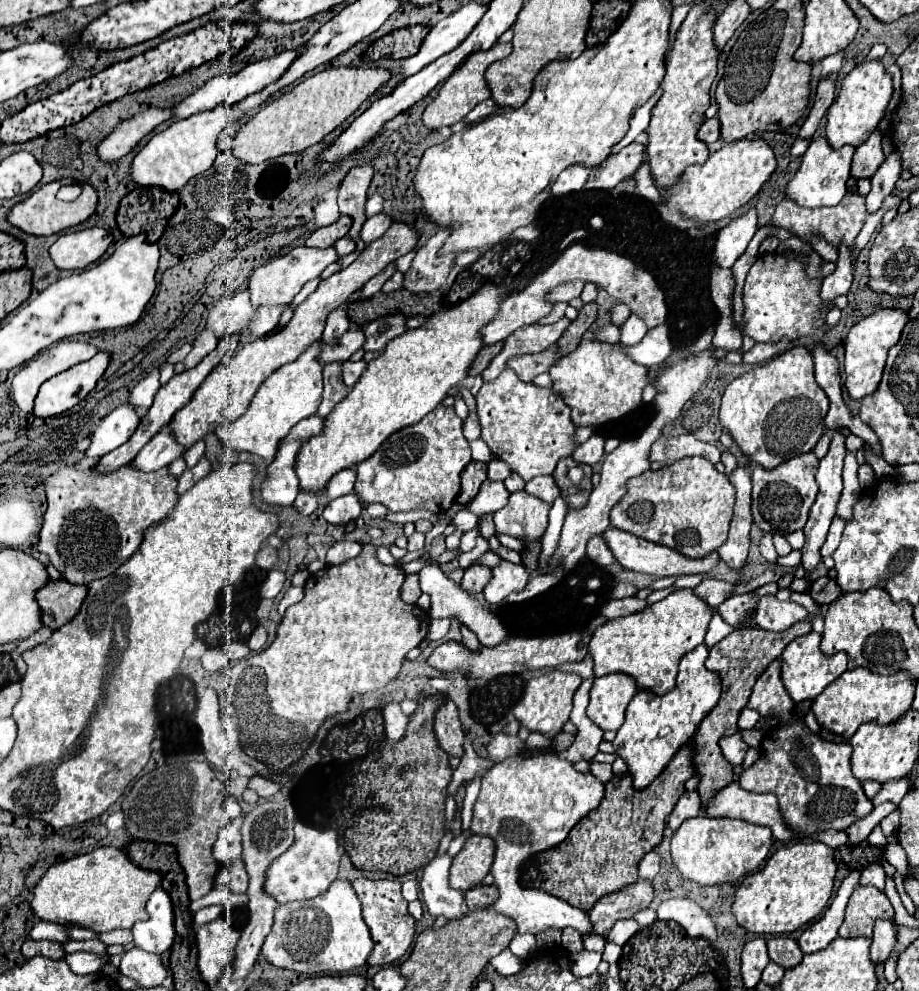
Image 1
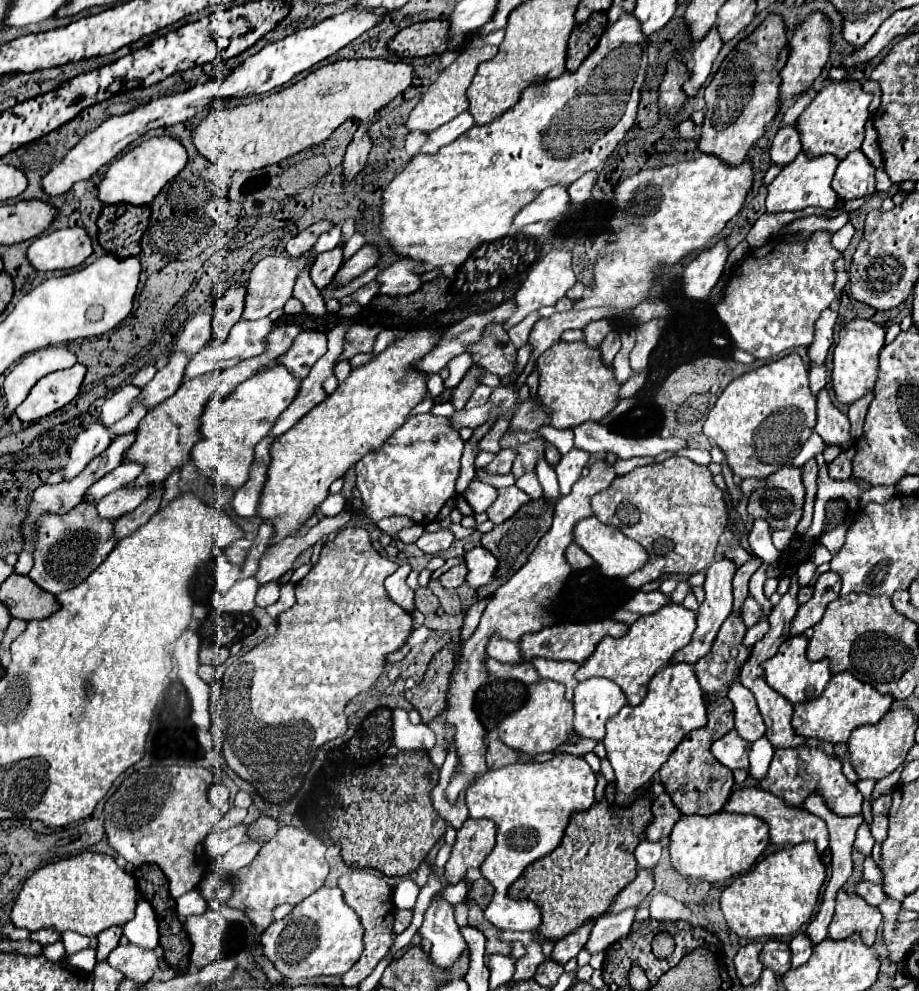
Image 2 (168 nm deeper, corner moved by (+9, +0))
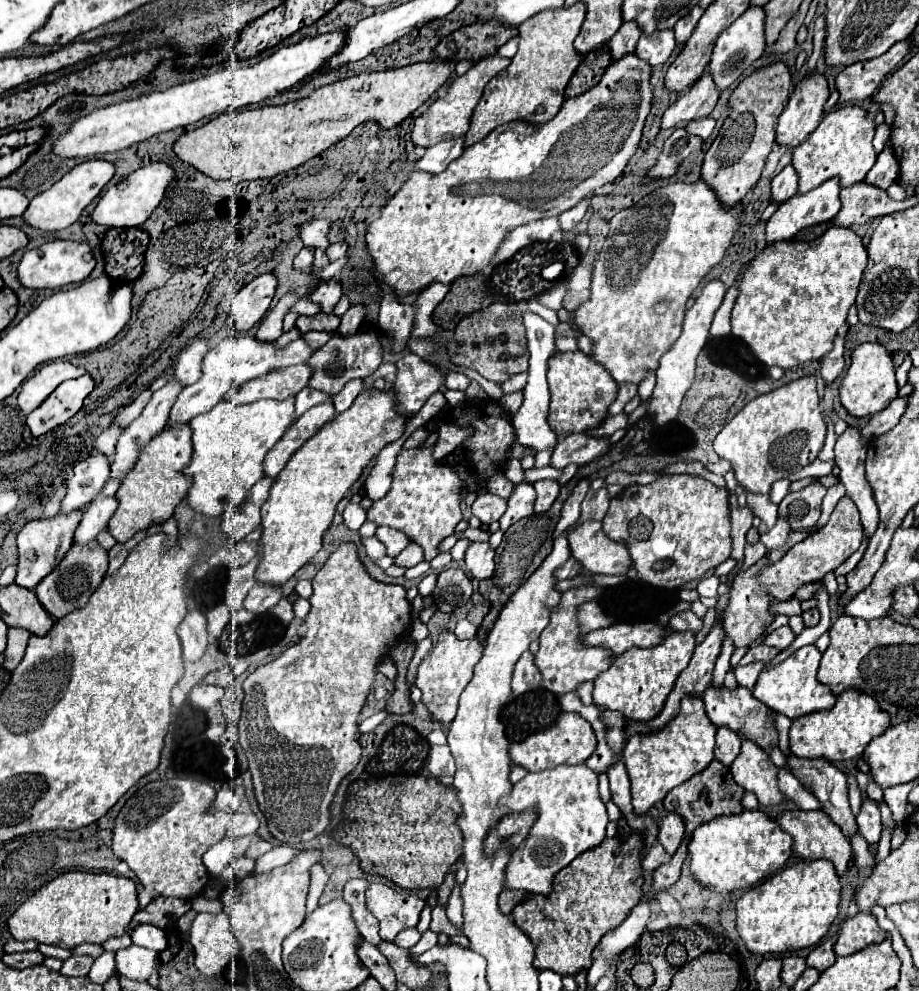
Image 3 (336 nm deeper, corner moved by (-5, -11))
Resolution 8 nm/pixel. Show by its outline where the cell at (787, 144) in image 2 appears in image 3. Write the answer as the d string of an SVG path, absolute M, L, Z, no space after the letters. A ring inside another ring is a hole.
M788 164L772 180L772 200L782 204L784 200L794 196L796 192L798 192L798 172L796 172L796 168L792 164Z

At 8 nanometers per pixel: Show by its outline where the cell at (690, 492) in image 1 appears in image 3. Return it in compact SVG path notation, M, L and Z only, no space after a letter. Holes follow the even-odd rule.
M696 474L658 476L652 484L624 488L616 498L612 498L612 504L602 522L604 532L612 540L624 542L628 546L638 576L654 588L674 590L686 582L700 580L708 570L728 560L732 552L728 490L718 488L710 480Z

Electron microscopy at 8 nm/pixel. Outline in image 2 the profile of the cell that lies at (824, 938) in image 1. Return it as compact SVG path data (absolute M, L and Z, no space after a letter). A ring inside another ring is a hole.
M796 935L792 941L790 941L790 951L792 951L792 969L804 965L810 955L812 955L812 943L806 935Z

